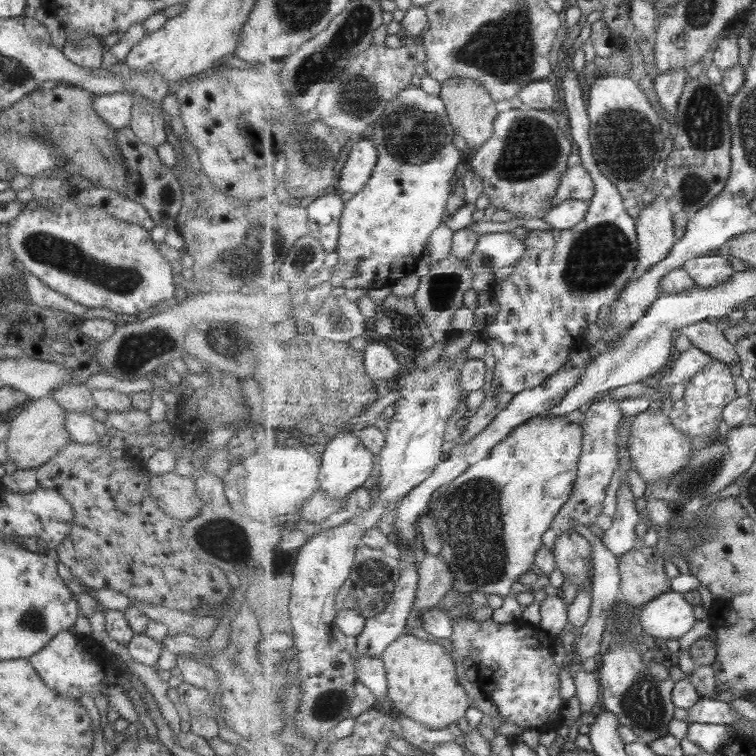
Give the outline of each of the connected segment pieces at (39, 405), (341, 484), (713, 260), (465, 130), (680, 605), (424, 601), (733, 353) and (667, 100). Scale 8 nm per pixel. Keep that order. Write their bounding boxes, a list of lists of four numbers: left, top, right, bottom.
[[5,396,71,470],[319,428,379,497],[683,255,736,287],[439,77,500,148],[638,591,697,640],[405,554,454,635],[681,322,740,362],[655,68,687,119]]

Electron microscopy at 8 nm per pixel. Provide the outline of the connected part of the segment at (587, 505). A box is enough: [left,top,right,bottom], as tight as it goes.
[543,395,624,549]

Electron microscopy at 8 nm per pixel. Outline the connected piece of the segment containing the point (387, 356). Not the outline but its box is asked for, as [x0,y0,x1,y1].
[364,341,399,383]

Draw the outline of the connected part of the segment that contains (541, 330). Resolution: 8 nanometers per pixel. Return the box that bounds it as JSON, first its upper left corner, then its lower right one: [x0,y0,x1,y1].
[481,63,638,395]

